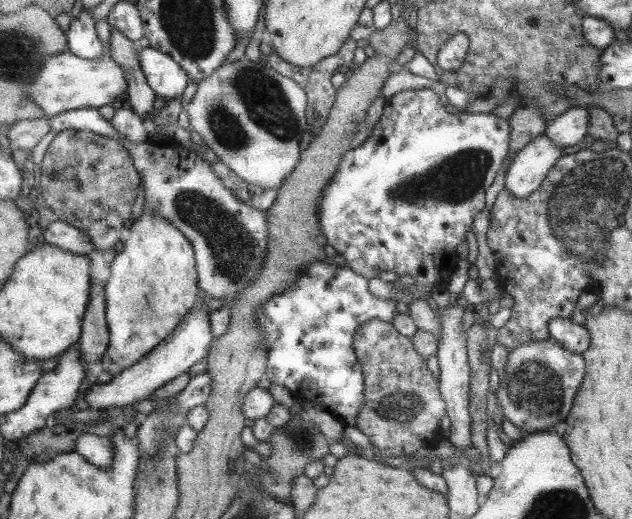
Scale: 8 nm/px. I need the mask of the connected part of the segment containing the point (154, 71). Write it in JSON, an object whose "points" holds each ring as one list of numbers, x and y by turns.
{"points":[[149,46,138,48,138,62,146,83,155,95,163,99,182,95,188,76,170,55]]}

